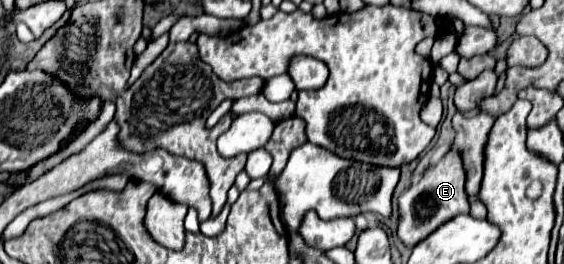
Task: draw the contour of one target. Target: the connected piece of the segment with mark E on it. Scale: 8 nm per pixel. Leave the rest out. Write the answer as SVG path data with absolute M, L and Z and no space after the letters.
M448 150L436 164L428 166L422 178L410 184L400 196L400 226L398 238L412 248L428 234L432 234L444 220L450 220L458 214L468 214L470 202L466 194L466 172L462 164L462 156L458 150Z

